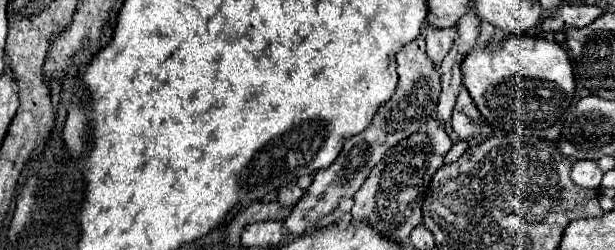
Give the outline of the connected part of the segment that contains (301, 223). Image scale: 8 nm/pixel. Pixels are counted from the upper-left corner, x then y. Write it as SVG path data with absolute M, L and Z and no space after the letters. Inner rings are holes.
M420 36L420 38L412 40L410 44L406 44L396 54L398 86L396 86L394 98L390 98L390 102L380 106L378 114L374 116L374 122L362 134L356 134L354 138L350 138L350 142L346 142L342 154L334 160L334 164L330 168L318 170L318 174L314 174L312 186L298 200L292 214L284 220L286 228L292 234L302 234L306 228L314 226L320 218L328 216L340 204L342 198L352 198L354 192L368 178L370 170L384 158L384 154L400 140L418 132L420 126L424 126L428 122L428 118L434 116L434 108L436 108L436 102L440 96L440 74L434 68L434 64L428 60L424 48L426 48L426 44L424 44L424 38Z

